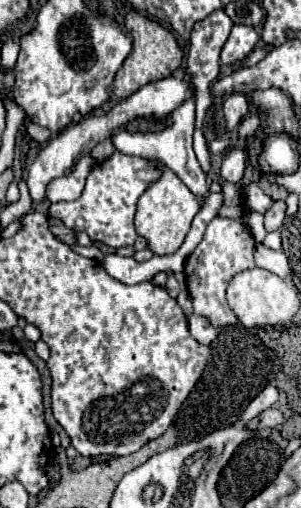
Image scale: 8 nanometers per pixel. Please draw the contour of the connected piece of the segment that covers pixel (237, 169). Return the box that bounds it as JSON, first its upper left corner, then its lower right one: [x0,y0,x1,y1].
[220,147,246,181]

